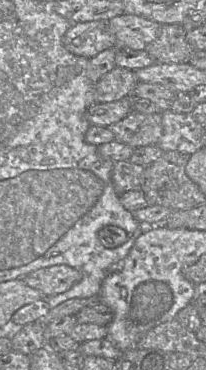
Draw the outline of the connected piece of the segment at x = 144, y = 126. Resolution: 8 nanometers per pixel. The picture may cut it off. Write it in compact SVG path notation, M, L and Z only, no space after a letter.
M131 112L122 120L107 126L114 134L114 139L136 149L141 146L156 145L163 133L161 114Z

